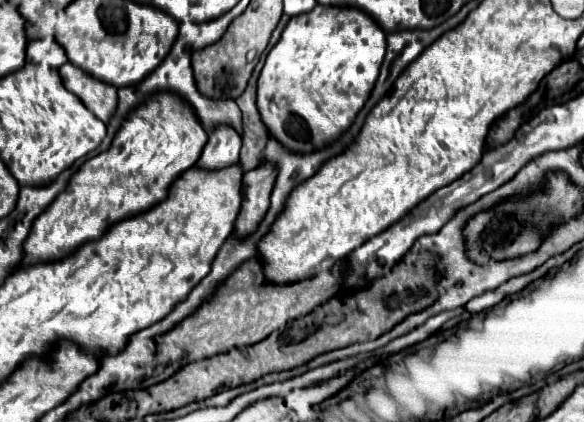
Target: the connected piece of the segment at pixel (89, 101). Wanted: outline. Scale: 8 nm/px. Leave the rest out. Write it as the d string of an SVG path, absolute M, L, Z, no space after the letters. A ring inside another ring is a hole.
M66 62L60 68L60 78L64 82L64 86L76 94L82 104L104 124L108 124L110 116L114 114L116 106L118 106L118 96L116 96L116 88L110 84L104 84L96 78L92 78L90 74L86 74L84 70L72 66L70 62Z

